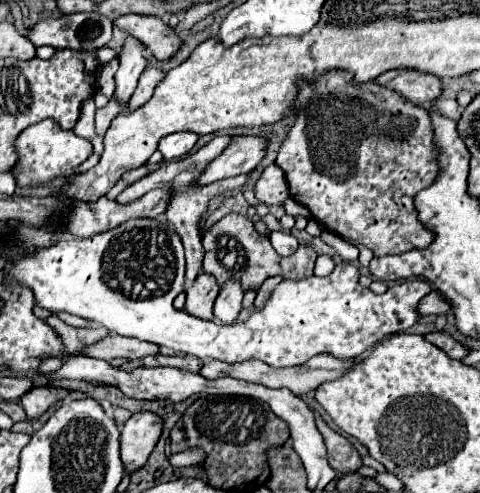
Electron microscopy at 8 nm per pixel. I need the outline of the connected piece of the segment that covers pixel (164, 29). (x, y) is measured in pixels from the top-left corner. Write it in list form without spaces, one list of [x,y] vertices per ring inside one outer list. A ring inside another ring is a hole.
[[[127,14],[127,16],[119,16],[115,20],[115,26],[127,32],[129,36],[133,36],[135,40],[139,40],[147,50],[151,50],[149,54],[155,56],[157,60],[171,58],[181,46],[181,40],[175,34],[175,30],[163,24],[163,20],[155,16]]]

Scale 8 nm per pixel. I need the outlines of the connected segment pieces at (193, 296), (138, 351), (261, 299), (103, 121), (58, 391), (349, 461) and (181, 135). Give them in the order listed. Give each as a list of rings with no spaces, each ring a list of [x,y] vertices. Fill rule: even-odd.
[[[201,272],[191,288],[187,288],[187,302],[185,310],[197,318],[213,320],[213,304],[219,296],[219,284],[213,276]]]
[[[111,334],[111,336],[107,336],[105,340],[97,342],[93,348],[87,348],[87,350],[81,352],[81,354],[93,356],[93,358],[103,358],[103,360],[113,360],[113,358],[141,360],[141,358],[145,358],[145,356],[157,356],[157,354],[159,354],[159,346],[157,346],[157,344],[151,344],[151,342],[137,340],[137,338],[125,338],[125,336],[119,336],[119,334]]]
[[[273,276],[265,280],[265,282],[261,285],[259,290],[257,291],[257,296],[254,301],[254,305],[256,308],[260,309],[265,305],[274,287],[277,284],[279,284],[282,280],[283,280],[282,276]]]
[[[111,98],[105,108],[101,108],[101,110],[95,112],[95,132],[97,132],[99,136],[105,136],[105,132],[107,132],[107,128],[109,128],[111,120],[113,120],[119,112],[123,112],[123,108],[117,108],[117,104],[113,104],[113,98]]]
[[[39,386],[29,390],[23,398],[21,404],[25,408],[27,418],[41,418],[57,400],[83,400],[87,398],[85,392],[79,390],[67,390],[67,388],[49,388],[49,386]]]
[[[315,412],[315,424],[317,424],[317,430],[323,434],[325,438],[325,446],[327,446],[327,452],[329,452],[329,464],[341,474],[341,472],[351,472],[351,470],[357,470],[363,466],[363,460],[357,452],[357,448],[341,434],[333,432],[327,422],[321,418],[319,412]]]
[[[177,132],[177,134],[163,136],[161,142],[159,142],[159,152],[163,154],[165,160],[183,158],[183,156],[187,156],[193,150],[197,138],[199,136],[193,134],[193,132]]]

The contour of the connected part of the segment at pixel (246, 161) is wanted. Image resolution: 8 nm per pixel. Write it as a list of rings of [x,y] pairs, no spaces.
[[[237,136],[237,140],[233,140],[233,144],[221,156],[217,156],[217,160],[213,160],[213,164],[209,164],[209,168],[203,172],[199,182],[209,184],[209,182],[215,182],[221,178],[251,172],[263,160],[267,146],[269,146],[267,138]]]

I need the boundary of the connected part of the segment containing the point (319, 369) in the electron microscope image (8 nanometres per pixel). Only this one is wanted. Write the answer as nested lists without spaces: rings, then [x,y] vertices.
[[[317,354],[311,360],[307,360],[305,364],[291,366],[291,368],[273,368],[273,366],[269,366],[265,362],[255,362],[255,360],[245,360],[245,362],[239,362],[239,364],[227,364],[227,362],[219,362],[219,360],[209,360],[201,368],[201,376],[209,378],[209,380],[215,380],[215,378],[221,378],[221,376],[233,376],[233,378],[257,382],[257,384],[263,384],[263,386],[269,386],[269,388],[289,388],[293,394],[301,396],[301,394],[307,394],[307,392],[315,390],[317,384],[337,380],[339,376],[349,372],[355,364],[357,364],[357,358],[337,358],[333,354]]]

